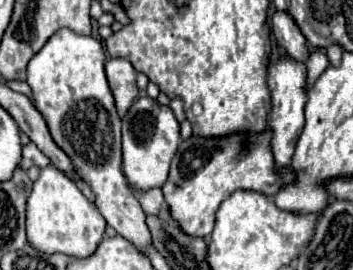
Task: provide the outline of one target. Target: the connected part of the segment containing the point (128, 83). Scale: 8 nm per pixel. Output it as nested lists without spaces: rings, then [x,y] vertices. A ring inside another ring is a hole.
[[[110,58],[106,60],[106,76],[110,90],[116,100],[116,110],[118,116],[122,118],[128,108],[132,106],[134,98],[138,96],[138,86],[136,86],[136,72],[132,64],[124,58]]]

